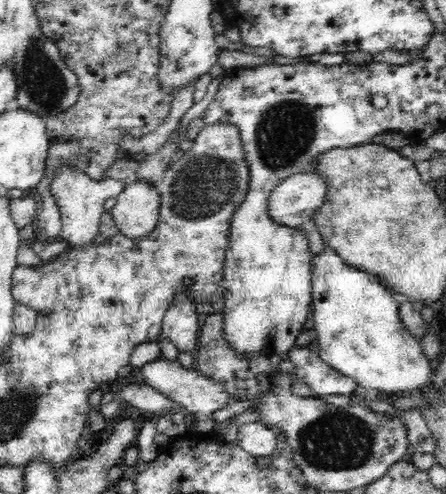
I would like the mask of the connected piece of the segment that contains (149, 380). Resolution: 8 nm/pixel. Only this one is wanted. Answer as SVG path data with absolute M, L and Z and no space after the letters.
M163 355L152 363L146 363L140 368L140 375L149 386L168 396L172 401L184 406L189 412L195 415L195 425L193 430L200 436L214 436L214 429L218 423L212 420L210 415L217 409L224 409L232 405L232 394L226 392L224 385L209 379L197 370L186 369L180 361L170 361Z

